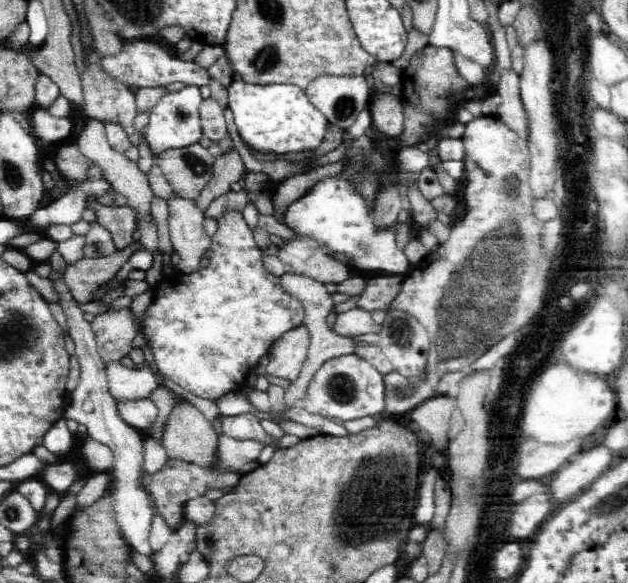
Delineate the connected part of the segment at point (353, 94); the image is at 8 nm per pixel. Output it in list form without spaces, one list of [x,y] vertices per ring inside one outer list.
[[[364,74],[322,75],[315,78],[304,91],[333,129],[352,126],[358,114],[369,108],[373,93]]]

